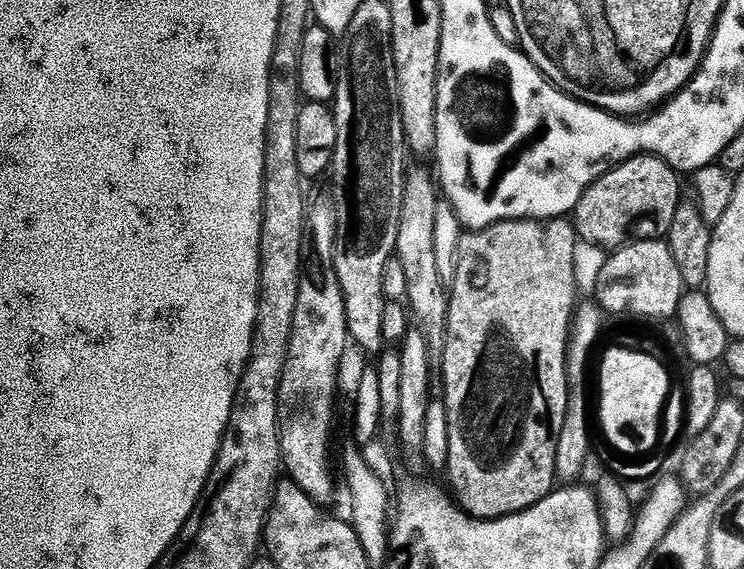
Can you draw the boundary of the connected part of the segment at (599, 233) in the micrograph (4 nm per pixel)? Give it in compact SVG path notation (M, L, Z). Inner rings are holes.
M655 154L632 156L599 176L582 194L574 213L577 233L583 239L585 236L596 244L609 244L609 249L618 249L629 239L628 231L635 226L636 220L651 212L661 212L665 218L675 214L681 185L677 169L664 157Z

